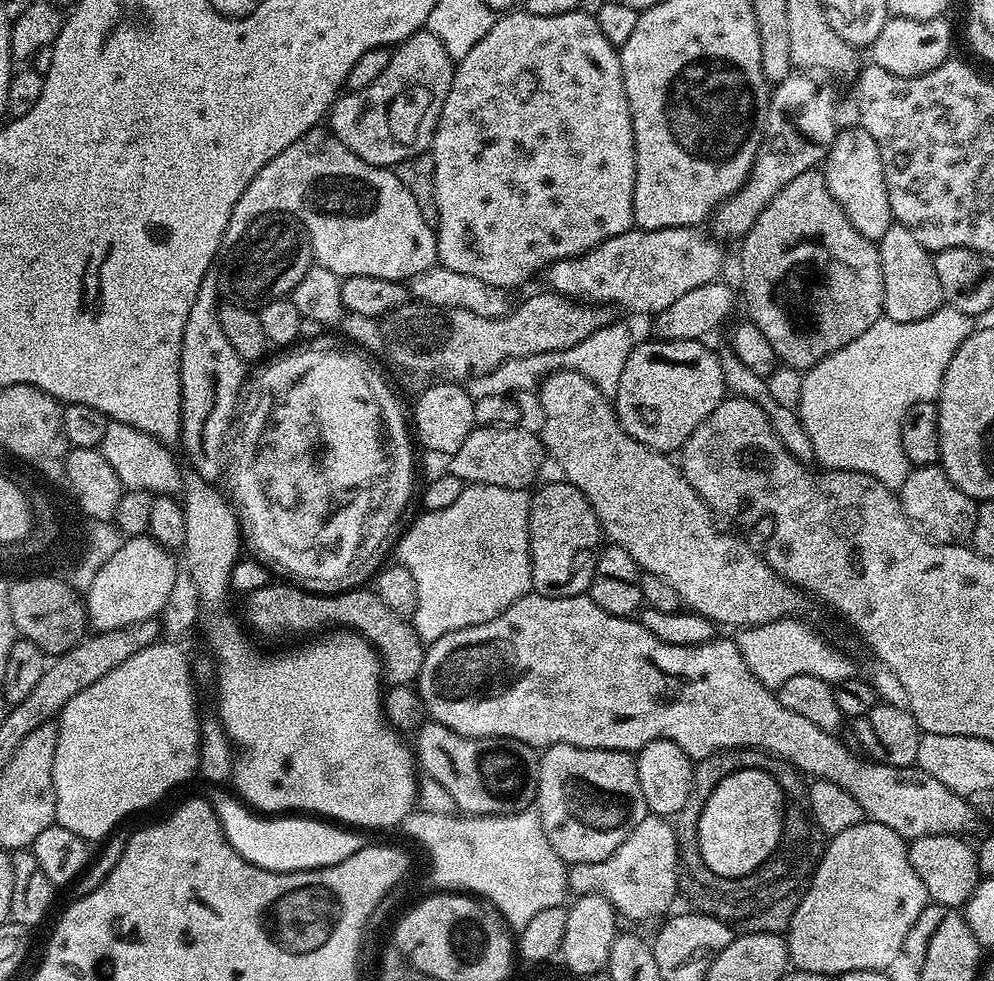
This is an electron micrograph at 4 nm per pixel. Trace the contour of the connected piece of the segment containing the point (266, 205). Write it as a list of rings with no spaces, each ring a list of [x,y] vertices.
[[[327,127],[311,128],[298,142],[290,142],[278,158],[270,158],[258,174],[254,174],[254,182],[242,190],[242,198],[230,213],[230,222],[226,222],[226,234],[223,247],[231,250],[246,234],[249,226],[259,216],[271,212],[286,212],[296,216],[308,231],[312,243],[312,254],[315,263],[328,268],[341,278],[349,276],[369,276],[370,278],[386,278],[397,282],[407,282],[413,276],[437,267],[436,233],[433,225],[422,218],[422,210],[418,210],[418,202],[414,202],[414,194],[396,176],[392,168],[375,168],[370,162],[358,158]]]

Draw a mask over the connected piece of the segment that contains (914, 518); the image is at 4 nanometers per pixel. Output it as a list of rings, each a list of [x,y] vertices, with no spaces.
[[[916,466],[898,490],[900,509],[908,519],[938,544],[964,544],[971,541],[976,521],[977,501],[973,500],[939,466]]]

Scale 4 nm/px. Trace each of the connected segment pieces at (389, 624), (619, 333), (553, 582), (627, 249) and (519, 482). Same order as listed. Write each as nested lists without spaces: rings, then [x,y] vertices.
[[[269,582],[262,586],[262,590],[247,593],[245,600],[248,601],[244,604],[244,616],[248,619],[247,627],[253,633],[261,632],[264,636],[300,636],[303,632],[320,634],[325,630],[351,630],[375,648],[380,658],[383,679],[389,685],[419,681],[426,651],[425,641],[416,633],[411,619],[394,614],[394,610],[388,609],[382,598],[378,598],[375,590],[361,586],[321,594],[316,590],[303,592],[292,584]]]
[[[613,322],[590,334],[590,338],[582,338],[578,346],[570,346],[570,350],[565,352],[543,352],[502,362],[494,371],[472,377],[466,389],[473,398],[486,398],[486,394],[512,396],[517,394],[516,392],[528,392],[532,387],[533,391],[544,377],[563,370],[590,378],[590,382],[594,382],[604,396],[612,398],[618,390],[618,381],[621,380],[622,370],[626,367],[626,358],[630,358],[633,347],[631,330],[624,324]]]
[[[567,482],[559,483],[537,487],[532,496],[528,527],[532,586],[543,596],[583,596],[594,578],[596,554],[602,547],[602,529],[582,490]]]
[[[633,227],[627,232],[618,234],[606,242],[592,248],[581,256],[571,256],[565,260],[556,260],[546,270],[547,287],[559,296],[569,296],[577,302],[591,302],[605,306],[621,304],[632,312],[649,312],[655,314],[666,310],[682,294],[694,290],[698,286],[706,286],[717,279],[724,268],[724,252],[721,245],[707,231],[699,227],[663,228],[662,230],[646,230]]]
[[[476,426],[466,440],[462,442],[458,452],[454,453],[447,461],[447,471],[468,484],[493,484],[494,486],[506,486],[507,488],[528,488],[537,483],[537,481],[535,482],[536,475],[539,474],[544,460],[546,464],[544,446],[535,431],[527,432],[524,426],[505,426],[503,428]]]

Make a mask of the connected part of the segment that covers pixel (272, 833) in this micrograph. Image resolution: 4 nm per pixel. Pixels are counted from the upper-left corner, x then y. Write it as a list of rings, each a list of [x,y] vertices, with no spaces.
[[[224,792],[214,793],[210,796],[212,809],[220,820],[230,846],[259,868],[269,868],[271,872],[303,872],[306,868],[325,868],[350,858],[350,854],[365,847],[366,840],[360,837],[363,835],[351,827],[337,826],[320,818],[265,818],[241,803],[235,795],[232,796]]]

